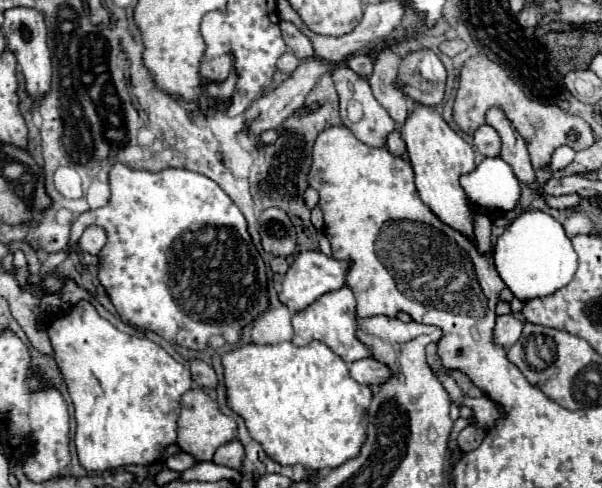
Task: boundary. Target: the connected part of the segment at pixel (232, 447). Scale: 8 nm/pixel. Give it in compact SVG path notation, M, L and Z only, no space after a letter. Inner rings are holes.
M232 440L232 442L228 442L228 444L224 444L224 446L220 446L216 450L212 462L218 464L218 466L226 466L226 468L238 470L242 460L244 460L244 448L242 448L242 444L238 440Z

